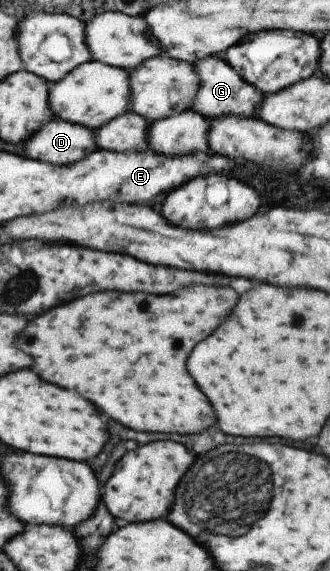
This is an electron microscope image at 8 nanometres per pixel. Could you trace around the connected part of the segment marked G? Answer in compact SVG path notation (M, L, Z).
M211 55L193 64L200 76L200 89L191 110L202 114L208 120L235 115L236 117L257 119L264 94L252 84L245 82L240 74L227 62Z

